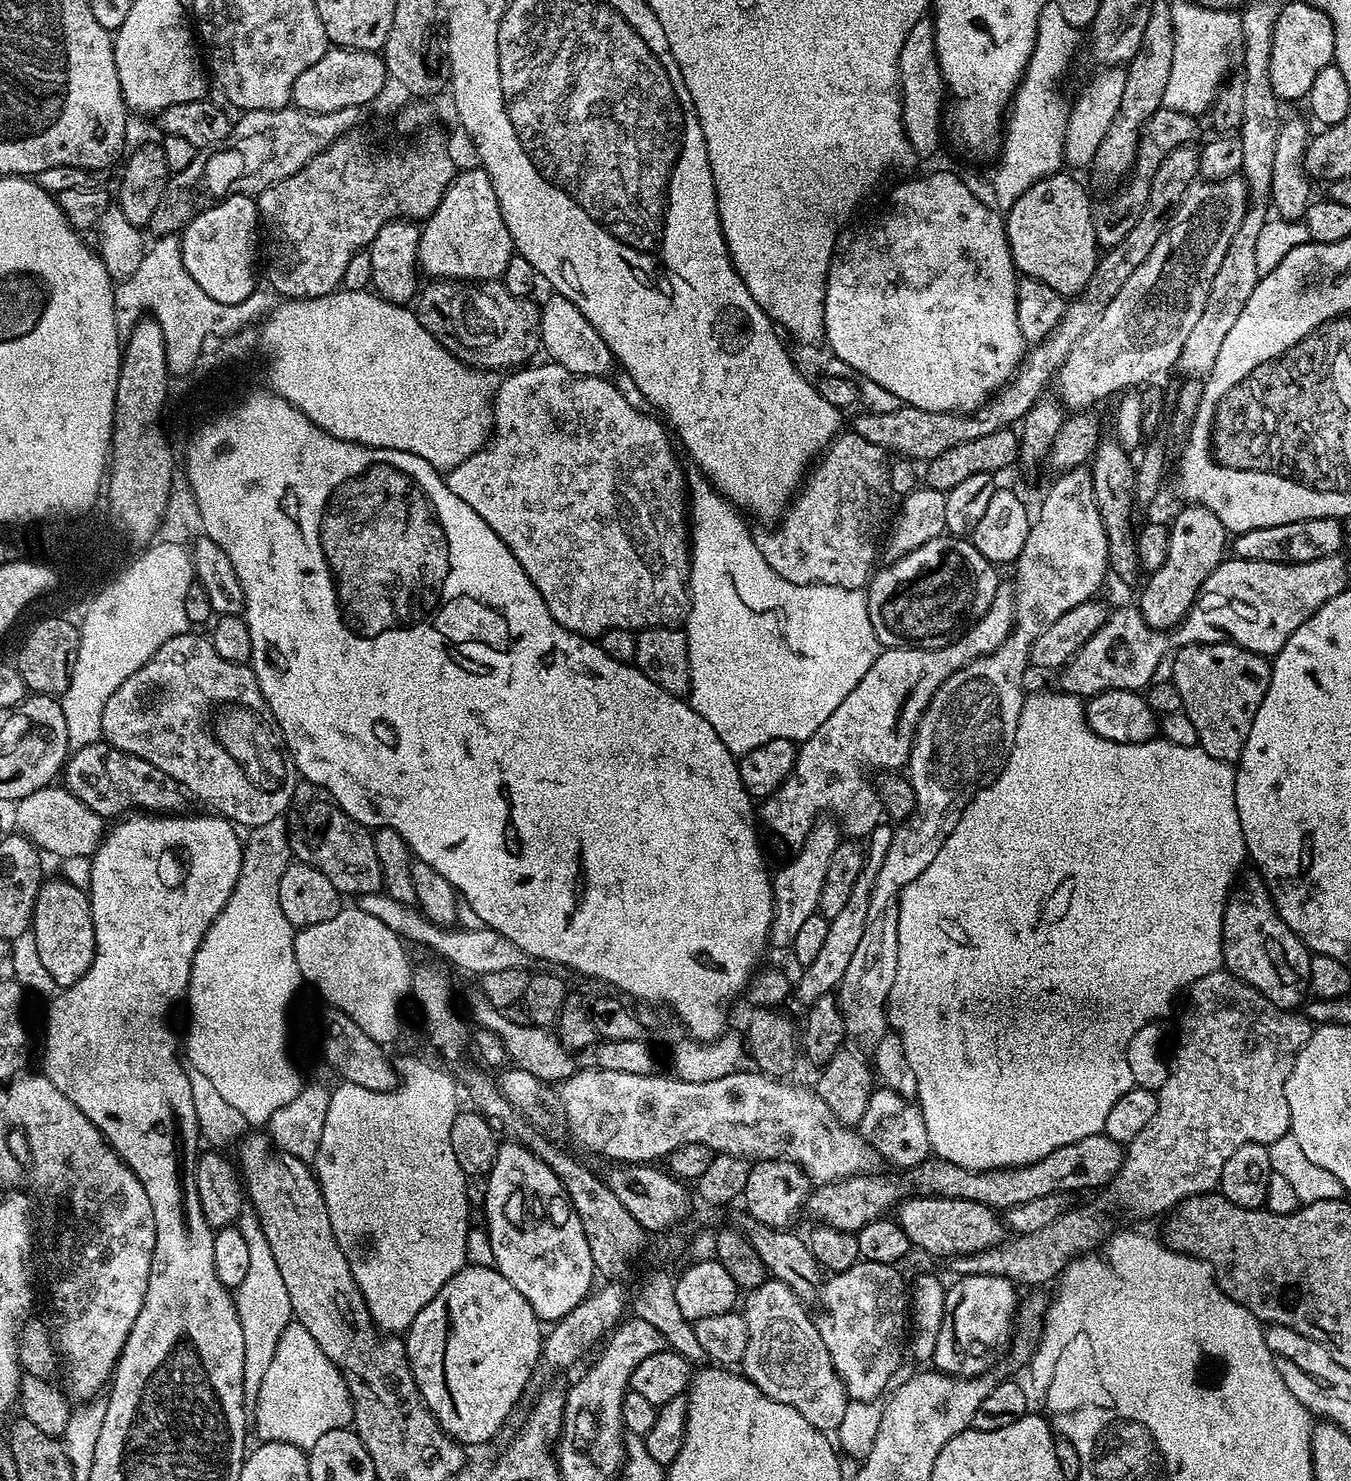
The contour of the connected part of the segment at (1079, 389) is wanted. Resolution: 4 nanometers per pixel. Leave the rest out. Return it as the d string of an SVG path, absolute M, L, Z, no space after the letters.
M1240 174L1224 180L1201 179L1188 187L1178 206L1179 215L1158 238L1146 262L1126 278L1122 290L1114 294L1114 302L1102 310L1102 318L1074 342L1074 350L1057 369L1055 395L1065 409L1091 409L1091 404L1107 396L1135 389L1151 381L1151 376L1177 367L1190 329L1206 310L1210 282L1249 207L1248 185Z

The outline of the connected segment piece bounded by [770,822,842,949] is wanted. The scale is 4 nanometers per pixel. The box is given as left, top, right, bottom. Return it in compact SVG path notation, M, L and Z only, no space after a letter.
M818 822L812 833L806 838L803 848L791 857L789 864L775 869L772 876L772 897L774 898L774 914L772 915L773 945L787 949L794 942L798 929L806 923L806 918L817 915L822 898L822 881L826 879L826 870L830 867L830 854L840 845L842 832L835 823Z

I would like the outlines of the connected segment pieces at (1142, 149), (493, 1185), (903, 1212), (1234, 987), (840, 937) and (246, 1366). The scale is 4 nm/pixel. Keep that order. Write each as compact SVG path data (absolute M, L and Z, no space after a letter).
M1162 107L1145 122L1140 129L1139 149L1136 151L1136 160L1133 170L1127 179L1126 187L1122 194L1114 197L1106 206L1106 220L1096 220L1097 243L1104 248L1116 245L1134 228L1134 223L1141 217L1146 206L1146 199L1149 198L1150 182L1159 163L1170 154L1170 150L1179 148L1181 144L1192 144L1196 136L1197 117L1190 113L1179 113Z
M519 1142L501 1143L494 1166L488 1171L486 1183L488 1183L488 1193L484 1196L484 1216L488 1219L488 1244L492 1247L491 1263L510 1282L510 1286L514 1286L514 1290L518 1290L518 1294L522 1294L522 1298L530 1302L534 1314L541 1322L548 1322L548 1320L557 1322L566 1318L576 1306L587 1299L594 1288L592 1279L597 1279L598 1276L594 1258L590 1258L590 1245L586 1242L586 1230L582 1230L582 1218L578 1218L578 1210L569 1203L567 1196L562 1194L560 1182L556 1179L554 1170L550 1170L550 1166L539 1160L525 1144Z
M913 1194L900 1201L894 1209L894 1218L906 1230L906 1238L910 1238L913 1249L921 1248L924 1252L929 1252L932 1256L969 1256L972 1252L981 1252L990 1246L999 1244L1005 1239L1006 1229L1001 1217L985 1204L970 1202L969 1200L951 1200L945 1196L925 1196L923 1194Z
M1221 970L1211 972L1202 978L1198 978L1187 989L1186 997L1188 1001L1184 1004L1184 1013L1180 1016L1180 1029L1176 1032L1176 1049L1171 1049L1170 1063L1168 1066L1168 1077L1163 1086L1160 1087L1156 1097L1158 1110L1150 1122L1146 1122L1146 1130L1138 1134L1126 1146L1122 1170L1112 1179L1110 1193L1128 1212L1133 1212L1136 1216L1152 1216L1155 1212L1167 1213L1175 1209L1176 1205L1189 1196L1202 1196L1205 1192L1213 1191L1219 1185L1222 1166L1226 1166L1226 1158L1238 1150L1238 1146L1246 1146L1250 1142L1259 1144L1272 1144L1278 1138L1289 1135L1290 1132L1290 1106L1286 1106L1286 1078L1296 1061L1296 1055L1310 1042L1314 1026L1304 1014L1297 1014L1295 1011L1280 1008L1270 998L1266 998L1254 986L1250 986L1245 980L1239 980L1234 973Z
M881 822L866 837L862 874L858 874L858 882L854 882L854 890L850 893L850 902L846 902L846 907L833 920L829 920L826 938L819 954L814 957L814 962L803 965L801 972L804 973L801 974L800 981L798 979L795 981L794 1000L797 1000L801 1006L813 1004L818 1002L818 998L835 993L842 982L842 974L846 974L846 966L850 966L850 958L855 953L864 927L866 927L866 913L870 906L870 896L874 890L878 870L882 870L882 862L886 859L886 852L890 850L893 831L891 823Z
M246 1206L241 1212L236 1227L249 1247L249 1272L246 1273L242 1286L235 1289L236 1313L242 1323L243 1336L243 1398L245 1403L254 1404L261 1390L262 1379L270 1367L278 1338L285 1326L293 1319L286 1282L270 1249L270 1242L263 1233L260 1218L254 1208Z

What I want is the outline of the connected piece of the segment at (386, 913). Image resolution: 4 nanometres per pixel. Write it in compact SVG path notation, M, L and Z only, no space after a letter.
M383 891L367 893L359 897L358 907L370 914L371 917L378 918L386 926L400 936L403 941L413 940L416 944L425 944L432 951L464 972L469 972L473 978L479 978L486 974L494 974L497 970L533 969L536 961L532 956L526 954L515 946L502 934L498 934L493 928L487 926L475 926L476 928L460 928L461 926L441 926L432 923L419 907L411 904L403 904L394 898L390 898Z

